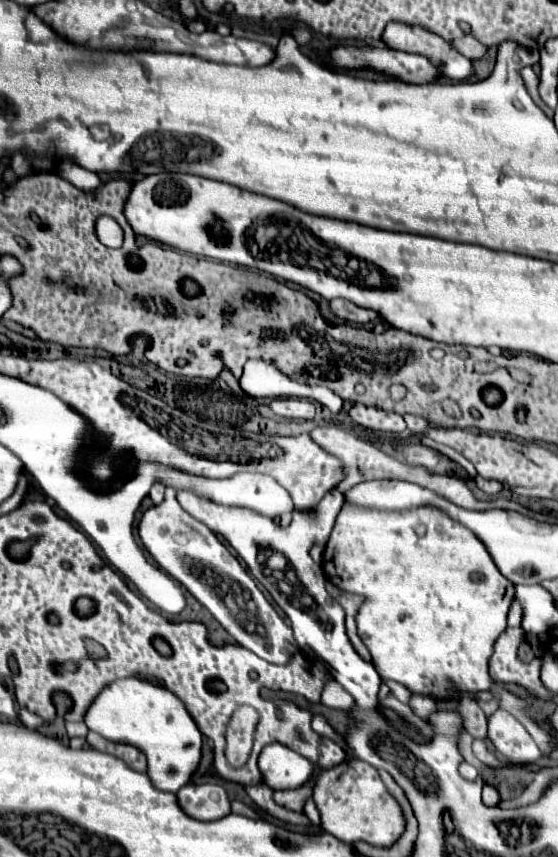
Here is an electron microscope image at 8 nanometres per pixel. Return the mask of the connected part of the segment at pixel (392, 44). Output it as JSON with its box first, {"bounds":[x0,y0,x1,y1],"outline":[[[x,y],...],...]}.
{"bounds":[383,22,473,81],"outline":[[[391,22],[387,26],[387,38],[383,34],[383,42],[387,42],[389,48],[425,56],[429,62],[433,62],[433,66],[437,66],[443,76],[451,80],[463,81],[473,74],[471,62],[465,56],[453,50],[441,36],[423,28],[409,28]]]}

